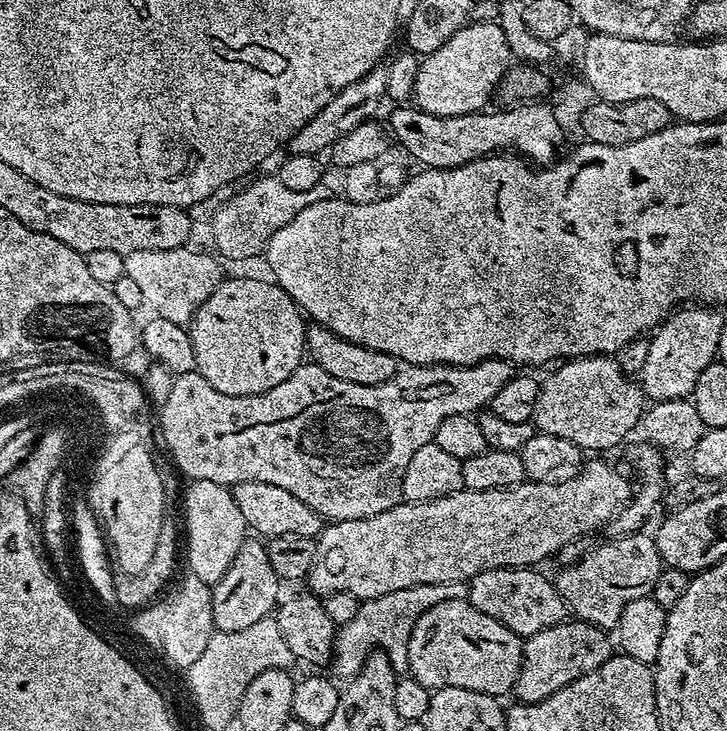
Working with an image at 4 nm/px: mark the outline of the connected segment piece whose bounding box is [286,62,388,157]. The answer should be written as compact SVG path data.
M380 62L362 78L350 82L350 86L346 86L337 96L330 98L330 102L326 102L326 106L322 106L322 110L318 110L318 114L314 114L314 118L306 122L306 126L299 128L287 140L287 155L310 154L319 157L320 152L327 153L332 145L338 142L338 138L350 134L350 130L358 126L369 123L375 117L372 115L380 108L380 99L383 101L387 97L387 70L387 63Z

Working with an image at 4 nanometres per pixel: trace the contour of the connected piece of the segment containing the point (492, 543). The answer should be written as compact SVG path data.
M592 458L592 461L589 459L579 471L568 477L570 477L569 480L560 478L555 482L547 483L525 482L513 488L499 488L498 490L478 490L477 492L461 490L449 496L434 498L433 500L401 502L395 504L390 510L382 510L382 514L374 514L370 518L338 520L325 523L320 529L319 536L315 537L316 553L314 554L314 562L308 568L308 575L306 577L307 587L321 598L330 594L354 594L363 602L378 598L382 594L394 594L394 590L406 590L410 586L467 582L473 576L482 574L486 570L494 570L495 568L527 568L539 565L539 560L544 560L547 556L555 557L560 549L566 547L567 544L576 544L579 541L579 536L584 536L587 532L596 532L603 524L611 525L616 517L619 516L621 508L625 507L634 495L634 488L630 480L630 485L628 485L627 478L614 465L607 464L604 458Z

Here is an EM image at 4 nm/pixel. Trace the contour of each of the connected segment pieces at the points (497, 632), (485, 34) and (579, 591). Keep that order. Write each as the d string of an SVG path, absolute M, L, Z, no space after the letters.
M467 598L462 600L443 600L438 606L430 606L418 622L414 622L414 630L408 643L408 672L411 679L417 680L430 690L458 686L462 690L474 690L478 694L504 698L516 686L516 679L522 666L524 646L521 637L515 636L502 622L490 618L490 614L482 614Z
M467 23L445 44L438 46L419 61L417 80L411 99L426 114L457 116L481 111L491 96L497 95L500 79L505 76L513 59L506 34L499 23Z
M641 530L617 535L617 540L608 540L585 556L583 553L579 559L564 566L554 576L556 589L564 599L565 609L575 619L612 630L615 629L618 618L622 618L622 610L626 610L629 602L634 602L634 598L651 596L654 582L658 582L662 561L655 535L648 533L647 536L646 533L647 531Z

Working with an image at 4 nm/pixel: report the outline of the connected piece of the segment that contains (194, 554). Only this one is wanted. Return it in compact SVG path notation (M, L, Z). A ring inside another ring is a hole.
M194 480L187 485L189 488L183 489L182 503L184 502L184 522L182 518L182 528L188 531L188 568L187 571L193 576L202 578L202 582L208 585L217 584L226 574L230 562L234 562L234 554L242 546L246 539L246 529L242 513L238 511L238 506L234 503L231 491L225 485L206 482L205 480Z

